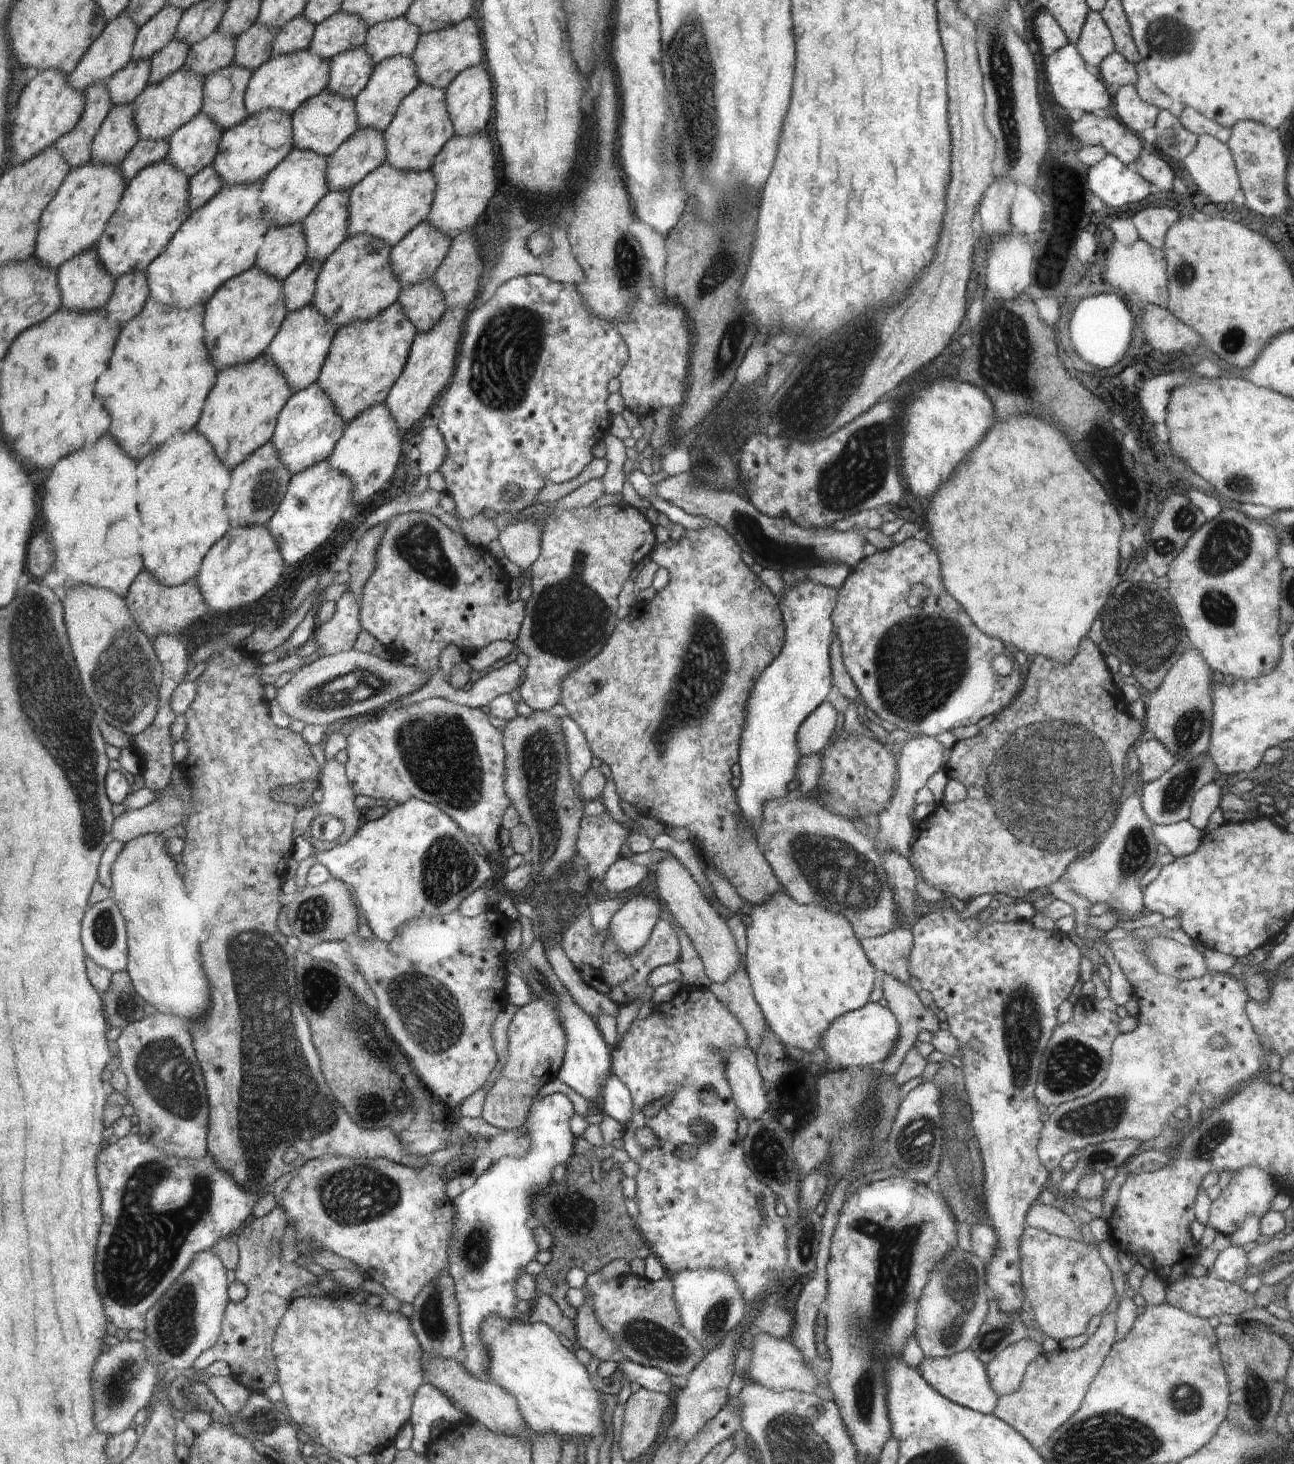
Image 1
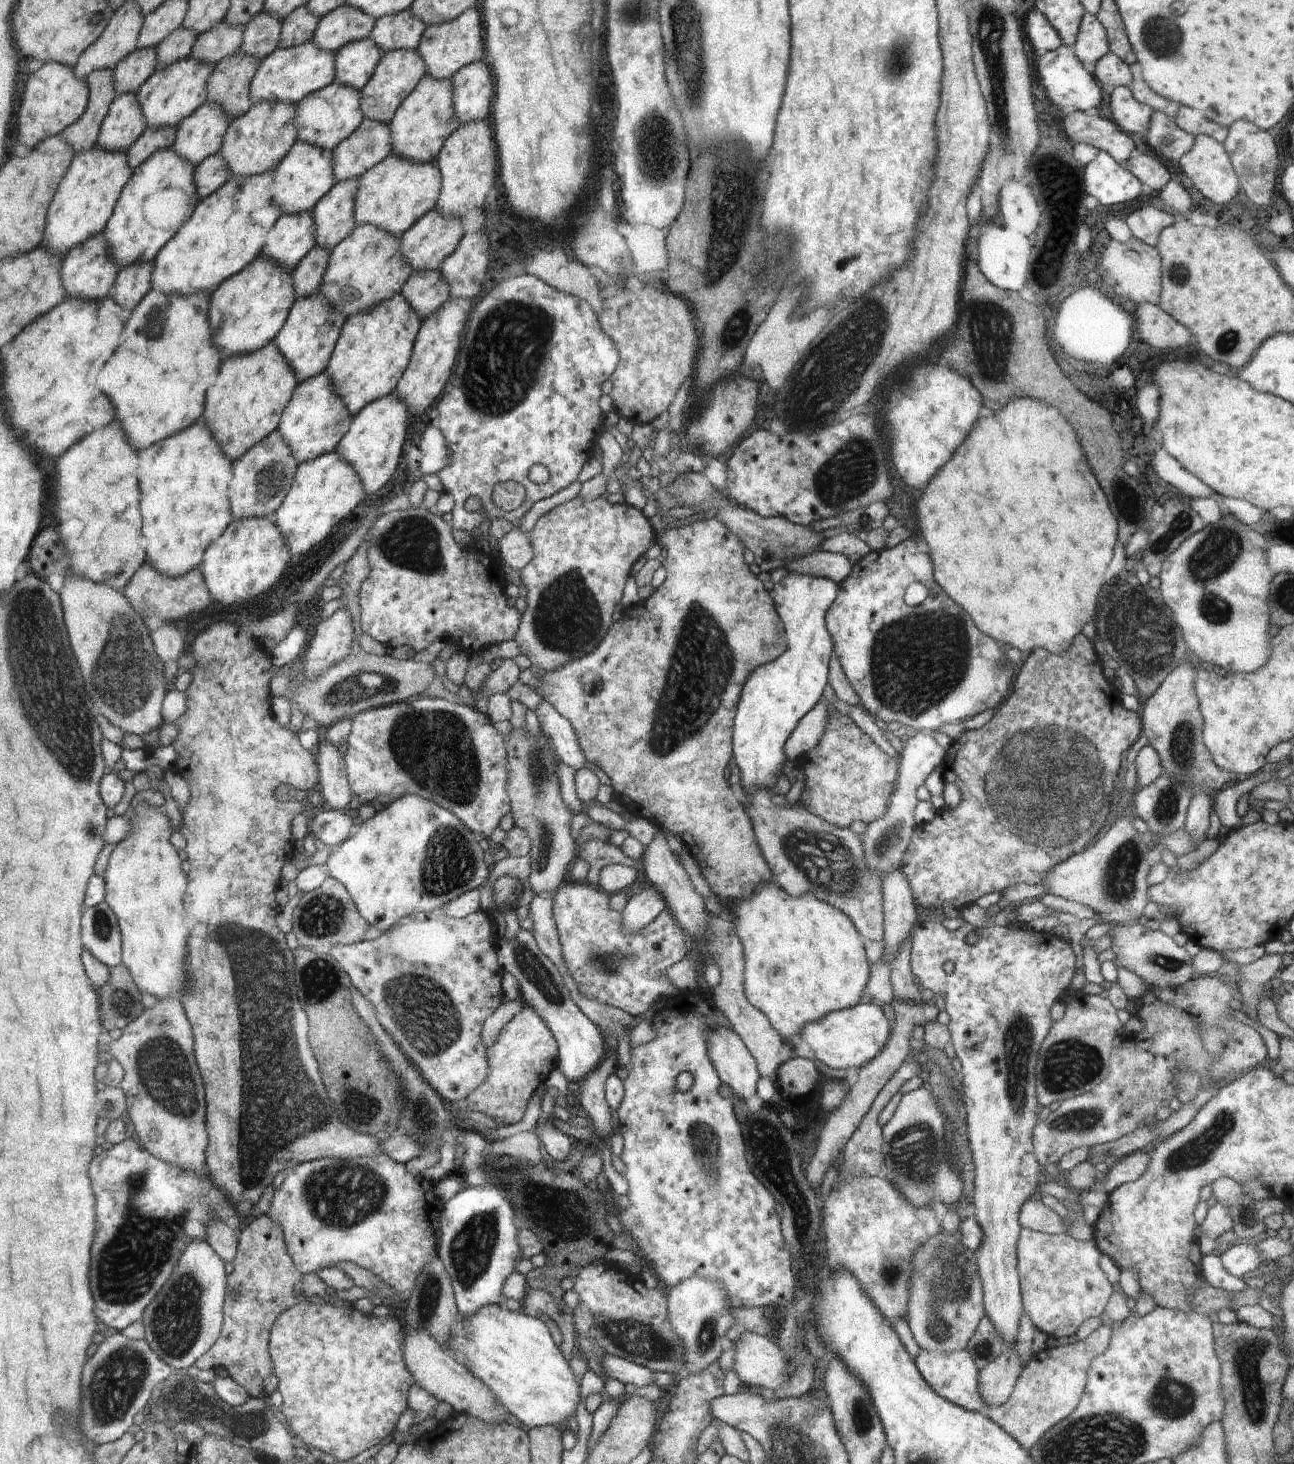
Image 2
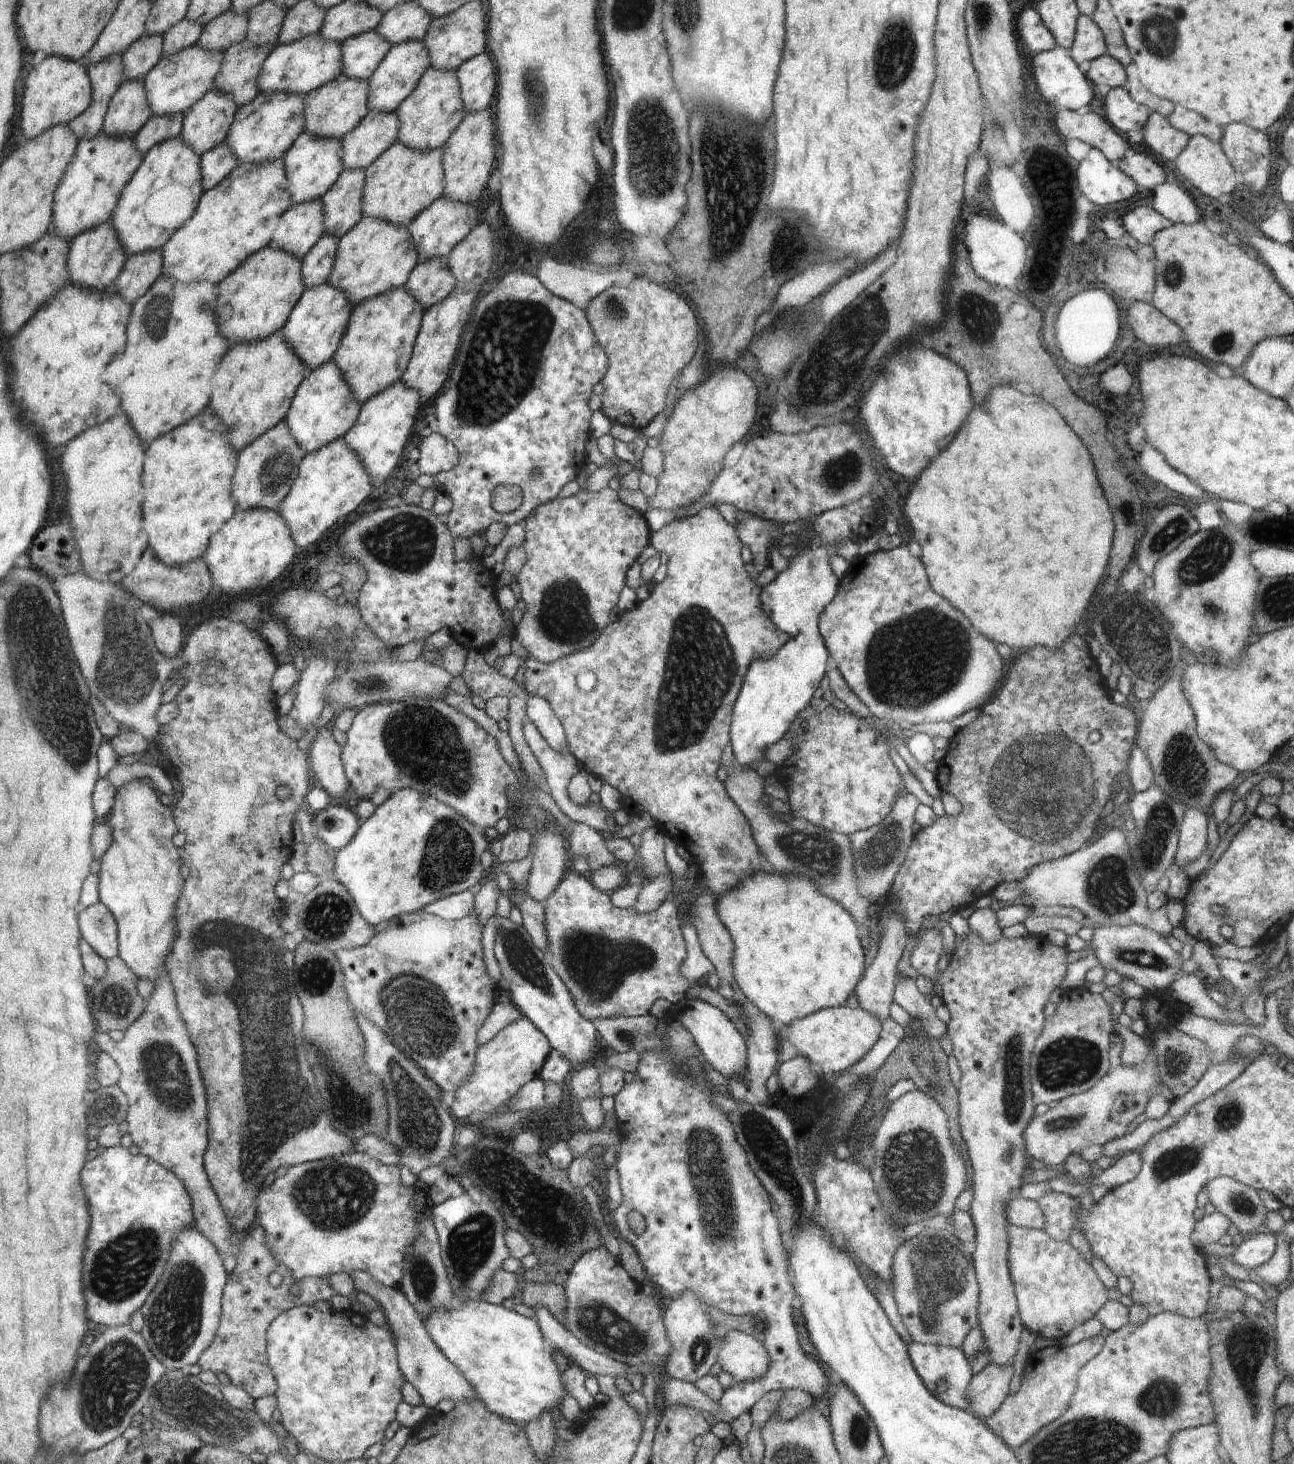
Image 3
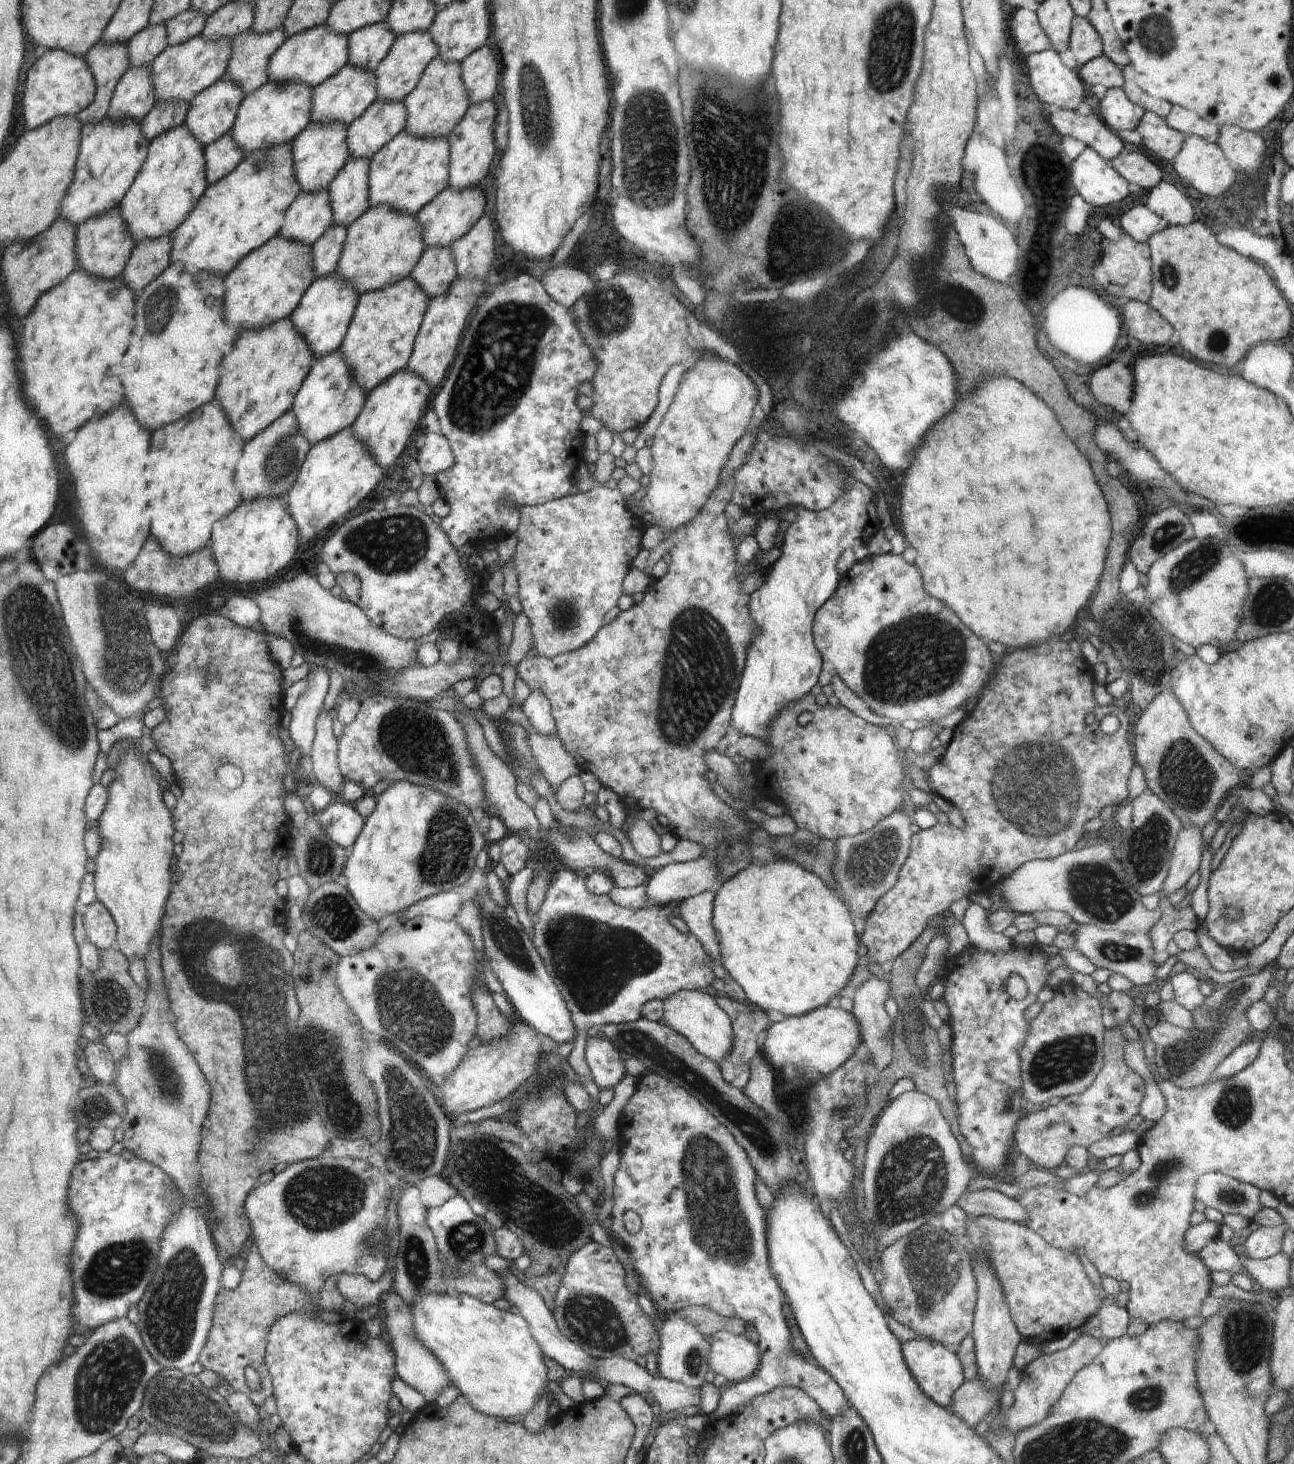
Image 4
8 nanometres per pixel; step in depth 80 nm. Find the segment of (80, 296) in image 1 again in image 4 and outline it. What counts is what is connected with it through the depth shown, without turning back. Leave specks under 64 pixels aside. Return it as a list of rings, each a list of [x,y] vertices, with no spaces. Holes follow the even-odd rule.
[[[120,206],[114,207],[105,214],[93,216],[76,226],[78,268],[98,278],[113,279],[120,276],[128,266],[130,255],[136,250],[136,240],[130,234],[128,224],[119,208]]]

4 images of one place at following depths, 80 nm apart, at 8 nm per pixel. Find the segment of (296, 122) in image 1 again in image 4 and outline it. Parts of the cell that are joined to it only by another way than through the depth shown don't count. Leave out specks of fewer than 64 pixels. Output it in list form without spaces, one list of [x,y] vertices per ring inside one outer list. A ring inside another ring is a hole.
[[[347,65],[337,75],[330,76],[325,83],[313,88],[314,122],[326,124],[344,124],[348,126],[360,119],[377,101],[377,77],[374,71],[362,70]]]

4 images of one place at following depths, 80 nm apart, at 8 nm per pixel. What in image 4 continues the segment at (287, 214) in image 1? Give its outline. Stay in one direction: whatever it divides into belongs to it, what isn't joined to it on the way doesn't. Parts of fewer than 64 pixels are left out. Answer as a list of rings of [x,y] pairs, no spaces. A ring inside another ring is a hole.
[[[310,123],[298,140],[293,140],[293,162],[296,169],[296,180],[302,191],[328,190],[334,179],[349,163],[348,129],[344,124]]]

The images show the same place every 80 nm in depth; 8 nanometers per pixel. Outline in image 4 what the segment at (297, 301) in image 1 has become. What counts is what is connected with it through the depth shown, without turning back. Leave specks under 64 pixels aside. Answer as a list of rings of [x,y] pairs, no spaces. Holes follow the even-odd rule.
[[[330,225],[318,240],[312,244],[313,267],[316,278],[336,272],[342,254],[347,228],[344,225]]]

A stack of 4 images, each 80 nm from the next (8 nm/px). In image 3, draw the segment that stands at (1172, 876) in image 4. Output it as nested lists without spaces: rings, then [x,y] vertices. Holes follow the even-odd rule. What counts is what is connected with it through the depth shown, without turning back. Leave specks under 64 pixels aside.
[[[1186,808],[1179,830],[1179,844],[1173,862],[1183,869],[1198,860],[1207,848],[1209,814],[1200,808]]]

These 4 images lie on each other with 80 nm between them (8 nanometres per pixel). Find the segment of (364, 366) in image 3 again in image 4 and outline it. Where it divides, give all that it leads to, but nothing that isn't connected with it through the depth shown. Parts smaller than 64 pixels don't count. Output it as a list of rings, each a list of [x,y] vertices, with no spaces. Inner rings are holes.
[[[412,275],[401,282],[360,294],[360,302],[340,350],[355,380],[366,390],[366,394],[398,371],[406,370],[429,300],[430,296],[415,283]]]

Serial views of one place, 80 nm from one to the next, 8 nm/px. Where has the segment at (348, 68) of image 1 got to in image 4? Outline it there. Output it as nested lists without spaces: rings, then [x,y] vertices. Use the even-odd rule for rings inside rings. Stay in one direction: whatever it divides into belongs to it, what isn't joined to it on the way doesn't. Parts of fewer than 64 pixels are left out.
[[[382,23],[364,27],[349,36],[349,65],[375,71],[396,43],[397,35]]]

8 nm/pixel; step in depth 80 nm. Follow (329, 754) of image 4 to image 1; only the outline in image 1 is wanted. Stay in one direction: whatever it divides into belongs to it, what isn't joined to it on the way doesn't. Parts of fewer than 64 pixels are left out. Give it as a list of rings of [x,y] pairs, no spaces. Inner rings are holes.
[[[336,757],[326,759],[321,770],[318,787],[322,790],[322,800],[312,804],[303,814],[298,826],[294,826],[294,836],[307,836],[307,823],[315,814],[330,814],[342,821],[342,834],[335,840],[338,845],[351,843],[357,828],[363,822],[363,811],[354,805],[355,792],[345,773],[345,764]]]

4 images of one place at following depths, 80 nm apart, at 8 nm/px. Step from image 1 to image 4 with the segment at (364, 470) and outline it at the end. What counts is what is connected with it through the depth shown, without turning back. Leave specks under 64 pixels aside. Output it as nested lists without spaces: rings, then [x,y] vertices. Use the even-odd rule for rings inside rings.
[[[406,366],[406,370],[398,371],[367,394],[365,406],[351,429],[354,436],[365,444],[383,467],[390,466],[399,458],[422,416],[422,410],[427,410],[428,396],[431,396],[431,392],[426,383],[419,374]]]

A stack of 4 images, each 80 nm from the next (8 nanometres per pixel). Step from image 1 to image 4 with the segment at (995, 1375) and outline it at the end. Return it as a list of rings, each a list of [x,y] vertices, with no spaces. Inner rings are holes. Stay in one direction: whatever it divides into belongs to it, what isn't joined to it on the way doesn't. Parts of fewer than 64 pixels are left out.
[[[978,1376],[972,1381],[967,1381],[954,1392],[954,1400],[950,1404],[950,1410],[962,1418],[962,1422],[970,1428],[976,1427],[984,1417],[998,1403],[1001,1390],[992,1390],[984,1384],[984,1380]]]

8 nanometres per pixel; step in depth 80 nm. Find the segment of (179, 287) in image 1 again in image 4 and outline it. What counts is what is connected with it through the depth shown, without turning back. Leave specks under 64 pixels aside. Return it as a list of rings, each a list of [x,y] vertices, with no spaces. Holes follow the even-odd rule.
[[[292,144],[252,152],[225,179],[210,185],[196,210],[172,232],[172,262],[182,263],[186,271],[194,275],[208,271],[224,278],[249,252],[279,234],[286,211],[300,191]]]

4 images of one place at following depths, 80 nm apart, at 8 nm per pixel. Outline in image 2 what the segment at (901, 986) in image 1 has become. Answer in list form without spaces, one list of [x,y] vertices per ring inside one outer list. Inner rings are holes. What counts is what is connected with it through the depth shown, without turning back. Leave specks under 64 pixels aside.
[[[893,1000],[892,1004],[895,1012],[896,1020],[891,1030],[890,1038],[888,1038],[888,1044],[870,1060],[869,1064],[863,1066],[858,1072],[857,1082],[850,1087],[842,1102],[834,1109],[828,1116],[825,1126],[821,1130],[821,1133],[815,1144],[815,1151],[811,1156],[810,1164],[808,1164],[805,1172],[807,1181],[811,1184],[814,1191],[818,1193],[819,1186],[822,1183],[824,1174],[832,1164],[838,1164],[840,1154],[843,1151],[848,1139],[854,1134],[854,1131],[861,1123],[863,1116],[870,1110],[873,1100],[882,1087],[888,1082],[888,1079],[900,1068],[900,1065],[904,1063],[909,1056],[913,1053],[908,1043],[909,1038],[912,1036],[912,1030],[916,1024],[923,1027],[923,1024],[928,1021],[937,1019],[940,1012],[935,1004],[927,1005],[926,1003],[920,1005],[914,1005],[913,1003],[903,1003]]]

